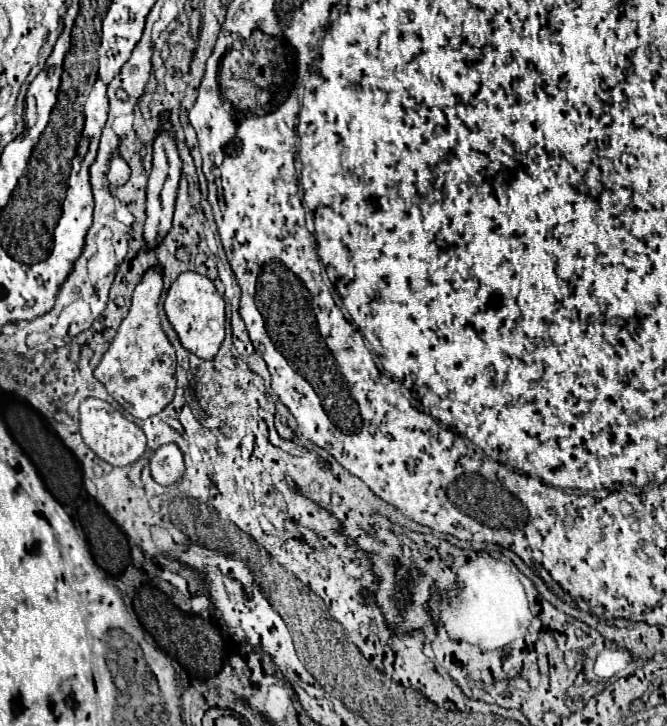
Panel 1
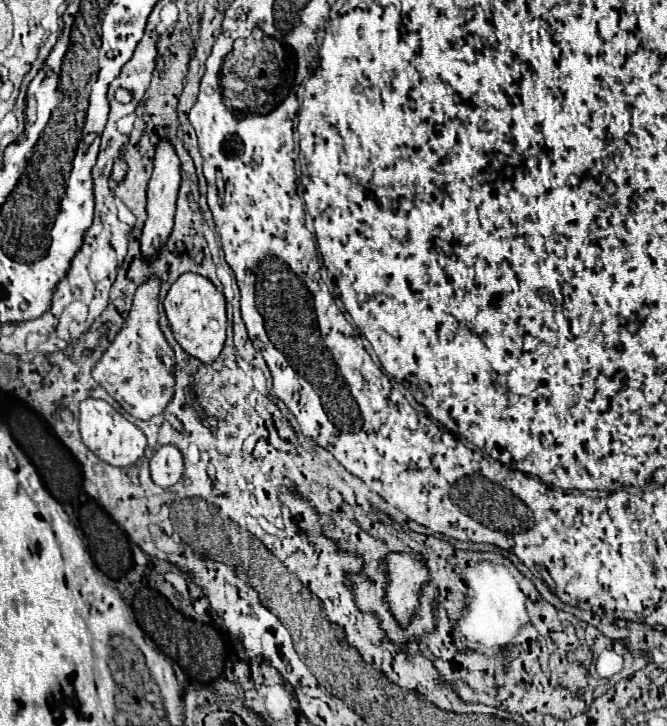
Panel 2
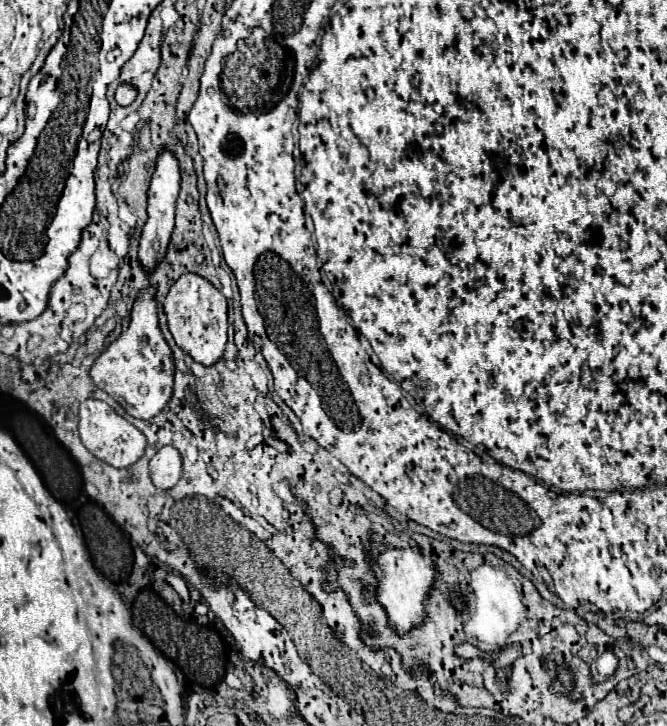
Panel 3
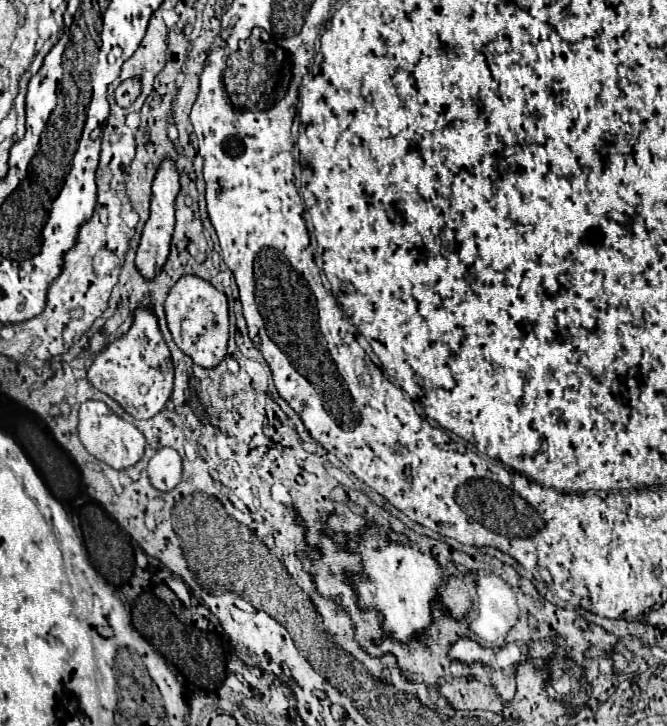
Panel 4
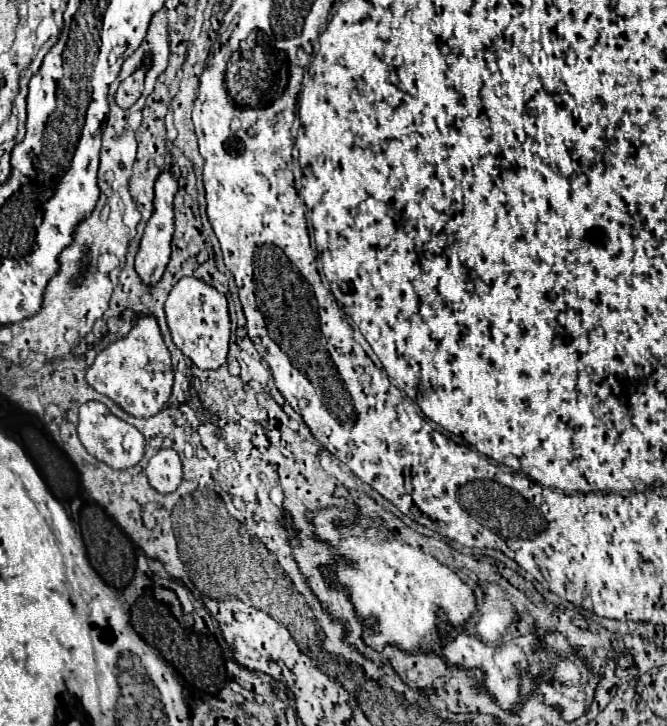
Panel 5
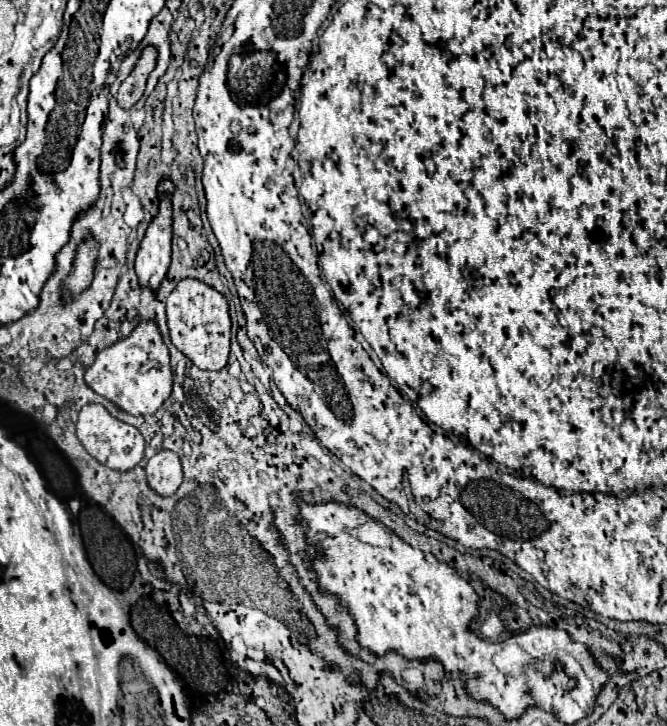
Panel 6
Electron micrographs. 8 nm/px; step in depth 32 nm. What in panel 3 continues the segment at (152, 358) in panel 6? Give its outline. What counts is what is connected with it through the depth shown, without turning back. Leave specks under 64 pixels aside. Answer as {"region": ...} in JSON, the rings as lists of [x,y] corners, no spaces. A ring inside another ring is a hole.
{"region":[[[142,290],[130,312],[128,332],[122,332],[102,354],[96,358],[90,376],[94,384],[108,392],[130,416],[156,416],[164,410],[172,396],[174,386],[174,360],[172,352],[158,328],[158,314],[154,290]]]}

